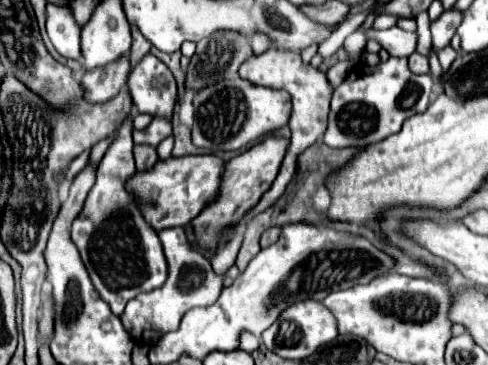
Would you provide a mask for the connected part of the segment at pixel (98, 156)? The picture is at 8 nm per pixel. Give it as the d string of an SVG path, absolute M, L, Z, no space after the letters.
M110 138L100 140L100 142L90 150L90 160L88 160L88 162L94 162L94 164L98 166L100 160L102 160L102 156L104 156L104 152L106 152L106 148L108 148L108 144L110 144Z

